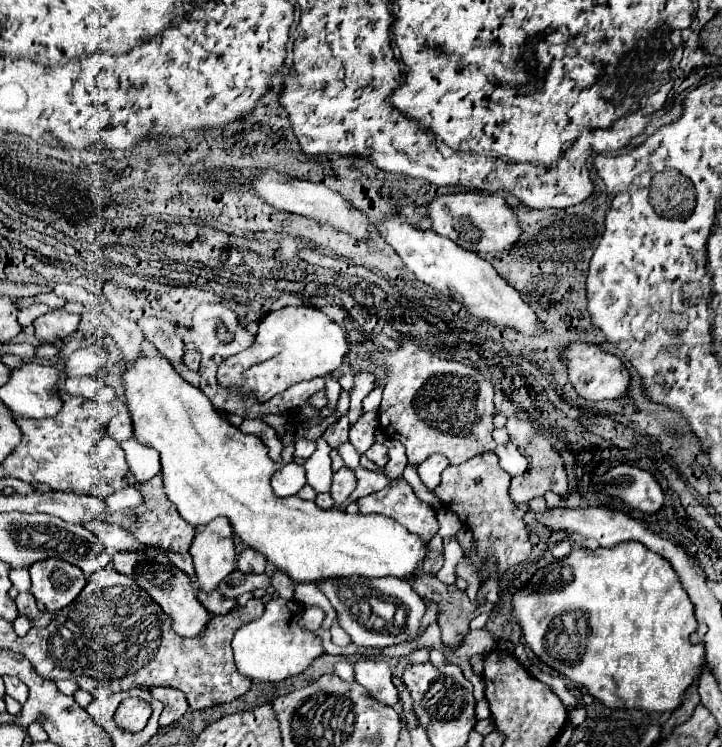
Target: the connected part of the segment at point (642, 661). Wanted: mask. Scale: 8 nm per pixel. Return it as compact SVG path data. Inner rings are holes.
M623 542L621 546L613 546L609 550L605 548L597 548L597 550L587 550L587 548L579 548L573 550L569 556L555 560L553 564L537 570L537 574L523 586L519 588L513 598L511 598L511 622L519 624L521 634L525 638L525 644L533 650L535 656L541 658L541 662L545 662L549 668L557 670L561 676L565 676L569 682L577 682L581 688L585 688L593 698L597 698L603 706L607 708L625 708L625 710L643 710L647 714L651 712L673 712L677 710L677 706L681 706L683 702L683 694L685 690L699 680L701 676L701 668L705 664L703 658L703 650L701 646L695 646L689 642L689 634L697 628L695 624L695 616L693 616L693 604L689 600L689 596L685 594L675 570L671 568L671 564L661 558L659 554L647 550L645 546L641 546L639 542Z

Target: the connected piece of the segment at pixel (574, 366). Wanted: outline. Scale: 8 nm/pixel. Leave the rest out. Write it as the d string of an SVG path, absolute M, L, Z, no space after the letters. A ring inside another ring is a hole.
M585 342L569 344L569 348L561 352L561 360L567 364L569 380L575 386L577 394L587 400L595 400L595 402L613 400L613 398L621 398L627 390L629 372L625 370L623 362L617 356L599 350L599 346L595 344L585 344Z

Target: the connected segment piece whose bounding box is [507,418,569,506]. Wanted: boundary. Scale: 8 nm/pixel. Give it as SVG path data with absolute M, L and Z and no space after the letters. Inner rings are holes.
M509 418L509 420L507 420L507 430L509 430L511 442L517 446L517 450L521 450L521 454L523 454L523 456L527 458L527 462L529 462L529 468L527 468L525 474L521 474L521 476L517 476L517 478L511 478L511 486L509 486L509 496L511 496L511 500L513 500L517 506L525 506L531 498L543 496L545 492L553 492L553 494L565 498L565 496L569 494L569 492L567 492L567 474L565 474L561 456L557 454L557 450L553 450L551 440L543 438L529 422L515 420L515 418Z

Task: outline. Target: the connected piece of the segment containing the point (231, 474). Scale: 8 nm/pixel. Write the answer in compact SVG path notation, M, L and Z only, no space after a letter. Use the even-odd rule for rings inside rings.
M141 356L133 364L127 364L123 384L129 414L135 426L135 438L159 452L165 494L175 504L183 520L191 526L201 528L219 516L227 518L235 536L245 546L261 552L269 564L301 584L321 584L325 580L343 576L395 576L401 580L421 576L421 564L429 554L429 546L393 518L383 514L349 514L337 508L323 510L315 502L307 502L297 496L277 498L271 490L270 479L283 464L277 464L267 456L267 450L259 438L243 434L239 428L231 426L213 408L211 400L199 388L183 380L165 358Z

